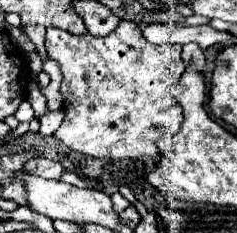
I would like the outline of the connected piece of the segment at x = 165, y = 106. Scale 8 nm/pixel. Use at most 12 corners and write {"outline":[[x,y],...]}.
{"outline":[[135,22],[49,28],[55,138],[93,158],[155,156],[175,134],[179,44]]}

